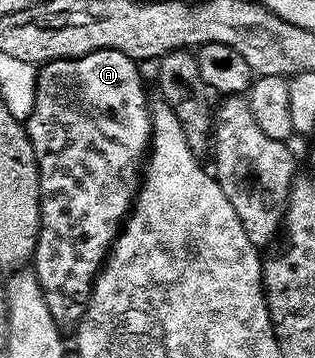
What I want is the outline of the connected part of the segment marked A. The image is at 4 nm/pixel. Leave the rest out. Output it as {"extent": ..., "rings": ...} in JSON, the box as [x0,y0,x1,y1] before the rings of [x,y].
{"extent":[24,49,151,329],"rings":[[[100,49],[75,59],[53,59],[38,67],[38,80],[36,81],[36,101],[30,116],[24,121],[28,137],[32,141],[32,149],[36,153],[38,172],[40,173],[40,233],[38,244],[34,250],[32,270],[40,283],[44,293],[44,301],[48,301],[48,313],[52,313],[52,321],[60,329],[77,328],[78,323],[86,312],[86,302],[90,299],[90,289],[94,286],[94,278],[102,269],[106,256],[110,253],[118,232],[124,220],[130,214],[134,199],[138,195],[140,186],[140,172],[144,167],[144,160],[150,149],[150,109],[151,104],[146,103],[146,87],[142,84],[142,75],[138,72],[139,64],[124,53],[116,49]]]}

